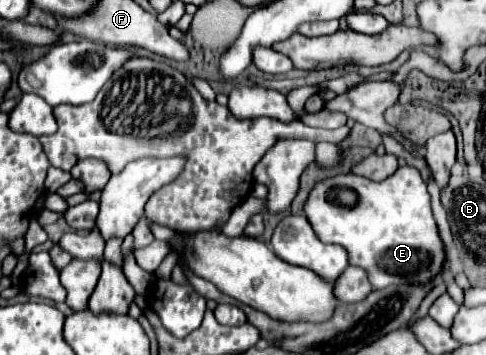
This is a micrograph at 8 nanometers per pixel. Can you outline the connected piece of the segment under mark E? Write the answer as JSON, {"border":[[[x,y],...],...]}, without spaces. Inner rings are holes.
{"border":[[[400,166],[382,182],[356,174],[336,174],[320,180],[308,194],[304,214],[322,242],[346,248],[348,264],[362,268],[372,288],[428,282],[432,276],[440,274],[446,260],[426,182],[412,166]],[[348,194],[354,196],[352,206],[344,206],[344,202],[350,202]],[[342,196],[346,196],[346,200]]]}

